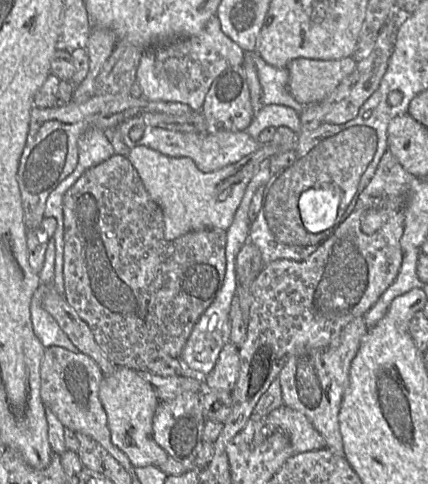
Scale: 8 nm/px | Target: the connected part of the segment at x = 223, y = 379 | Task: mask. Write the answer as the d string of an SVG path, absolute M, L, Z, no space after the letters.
M227 342L220 351L212 371L203 378L206 389L231 393L239 376L238 347Z

